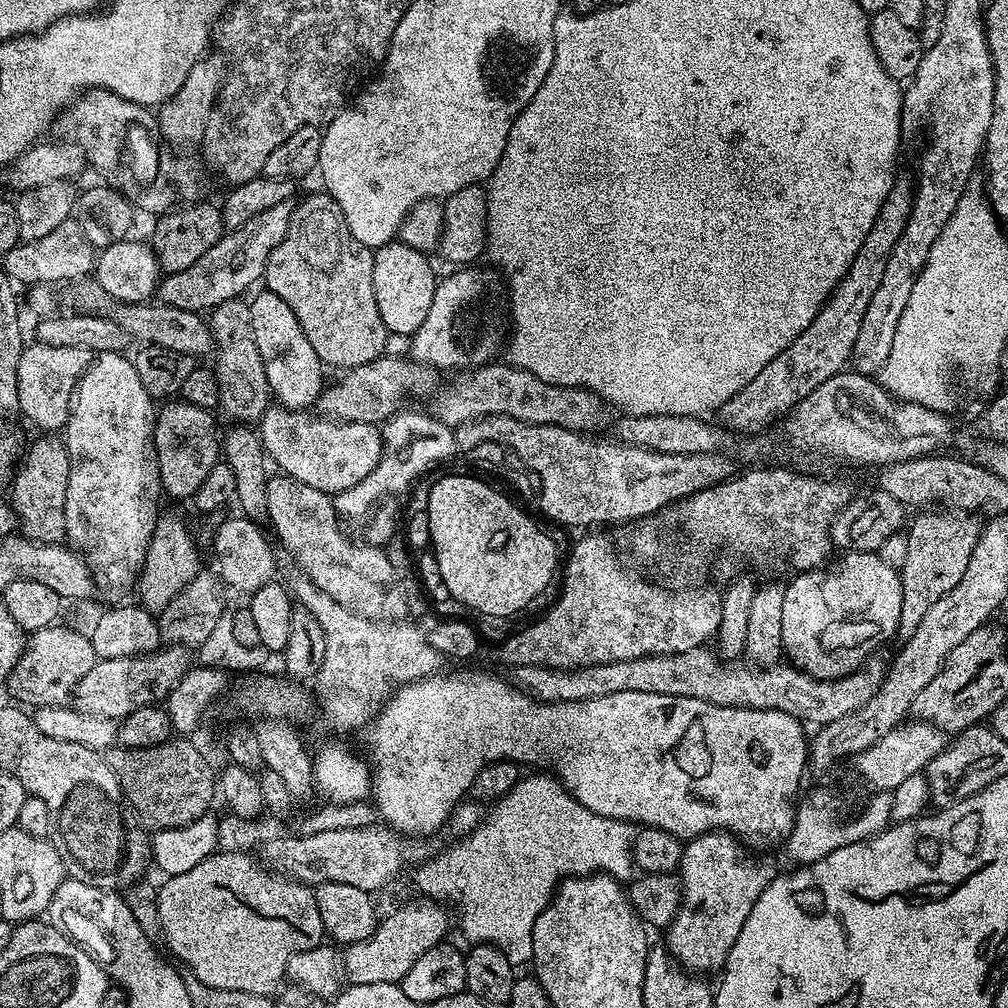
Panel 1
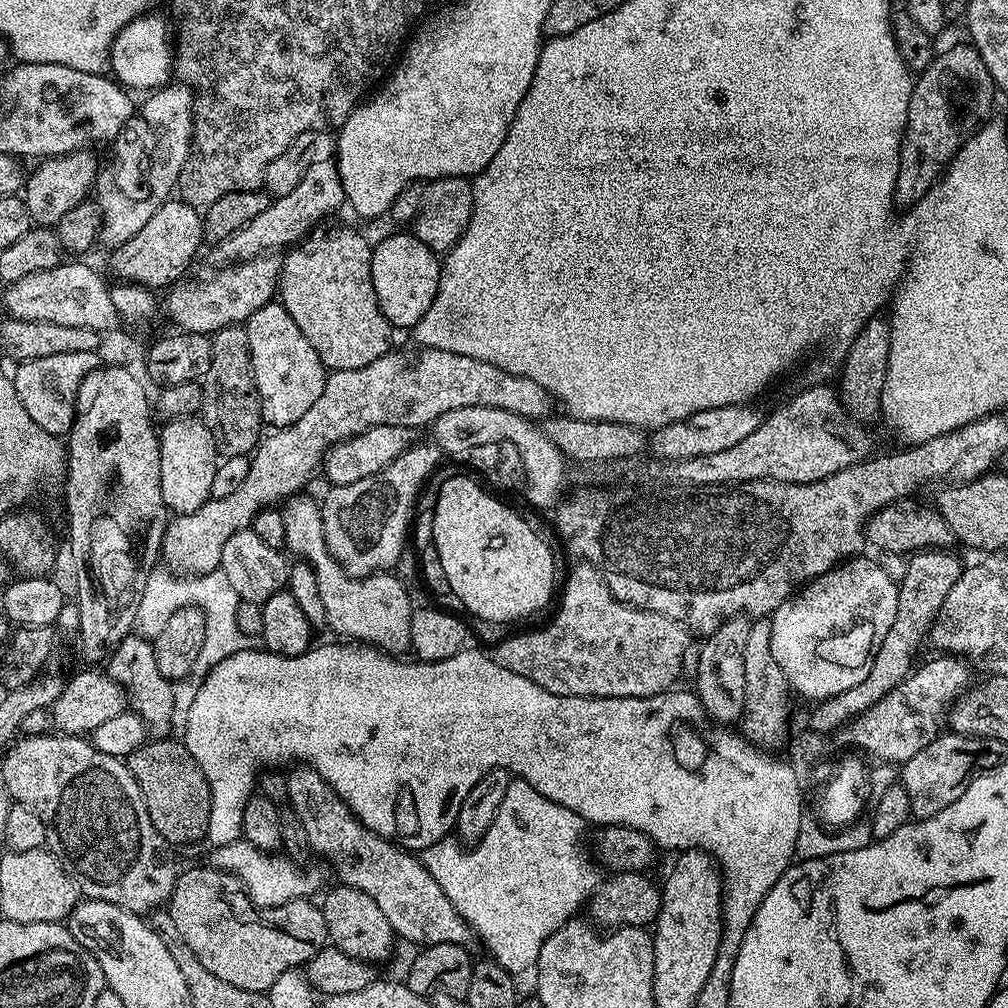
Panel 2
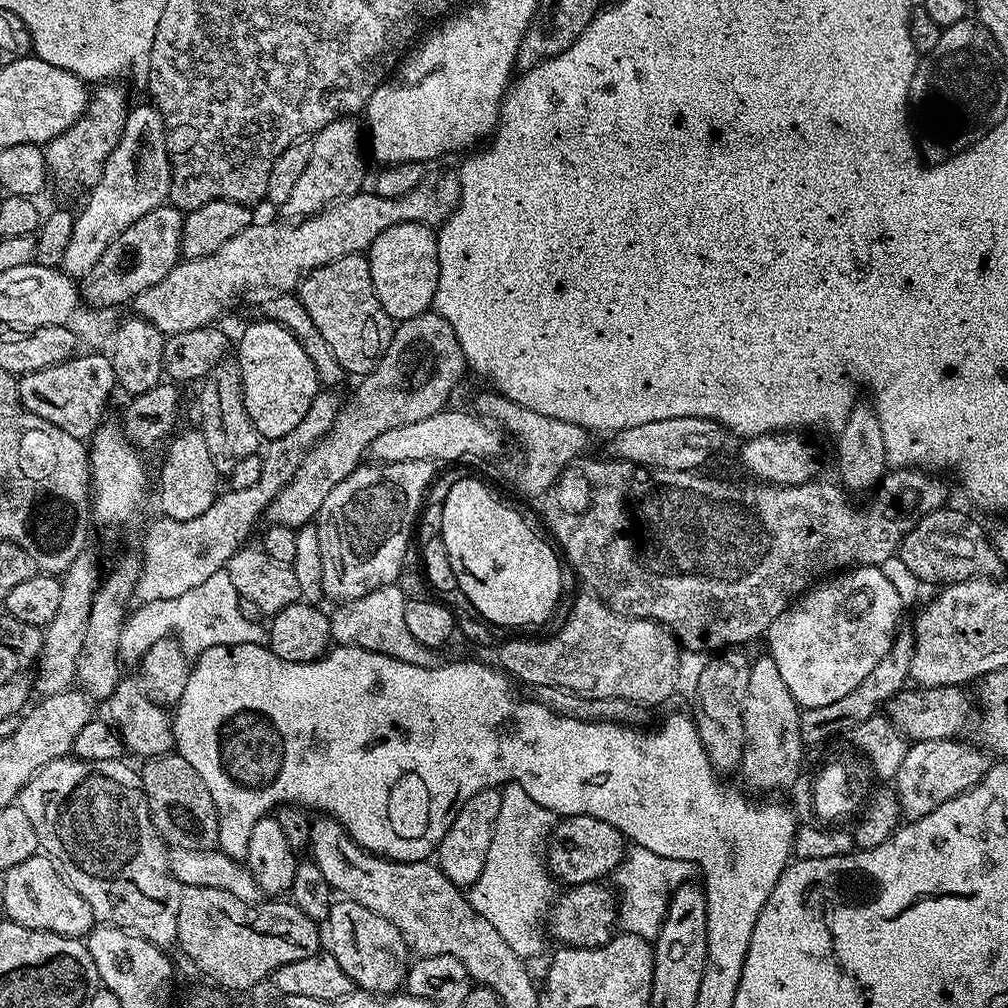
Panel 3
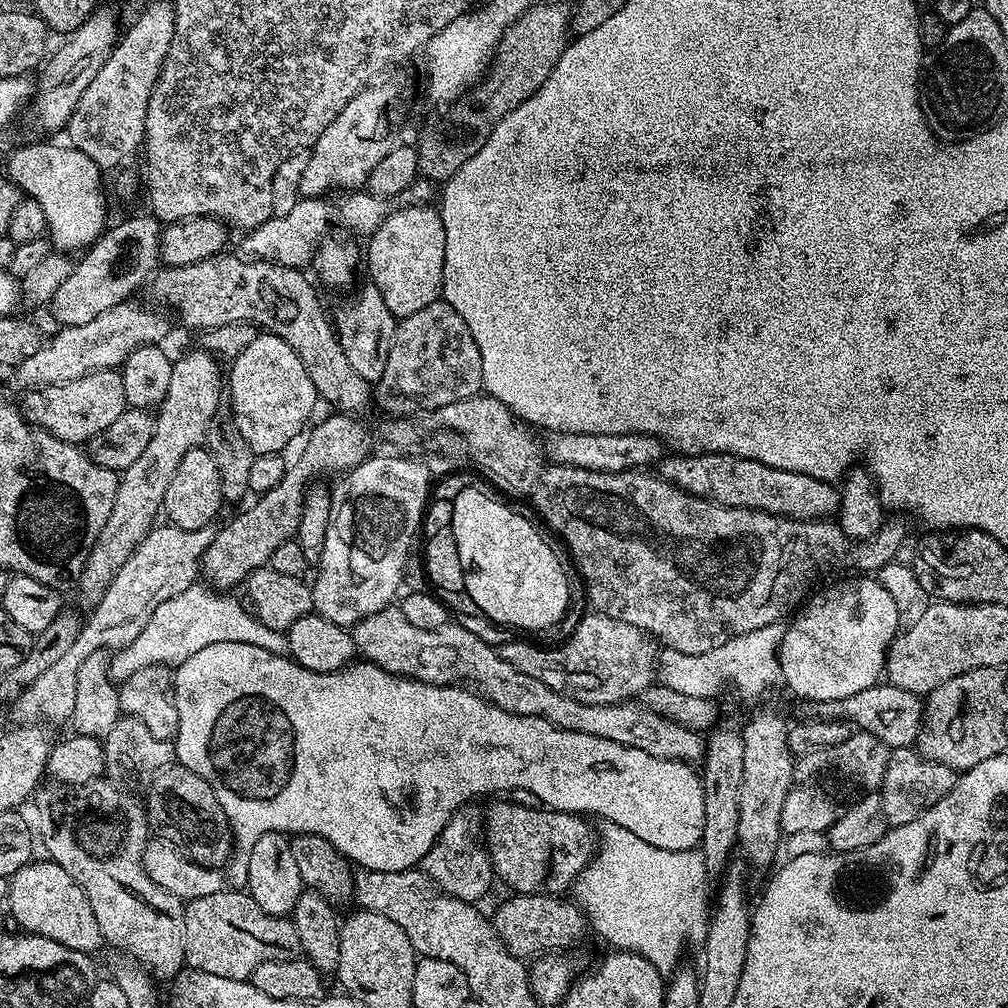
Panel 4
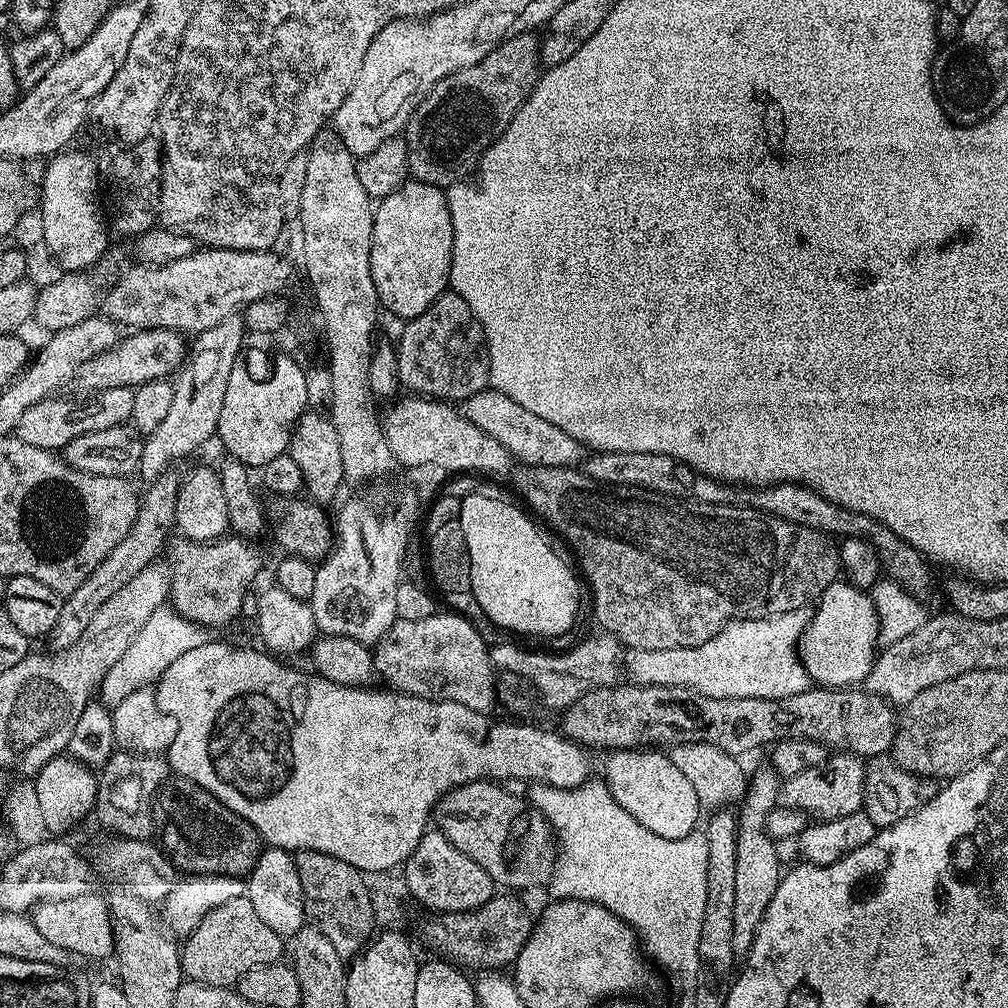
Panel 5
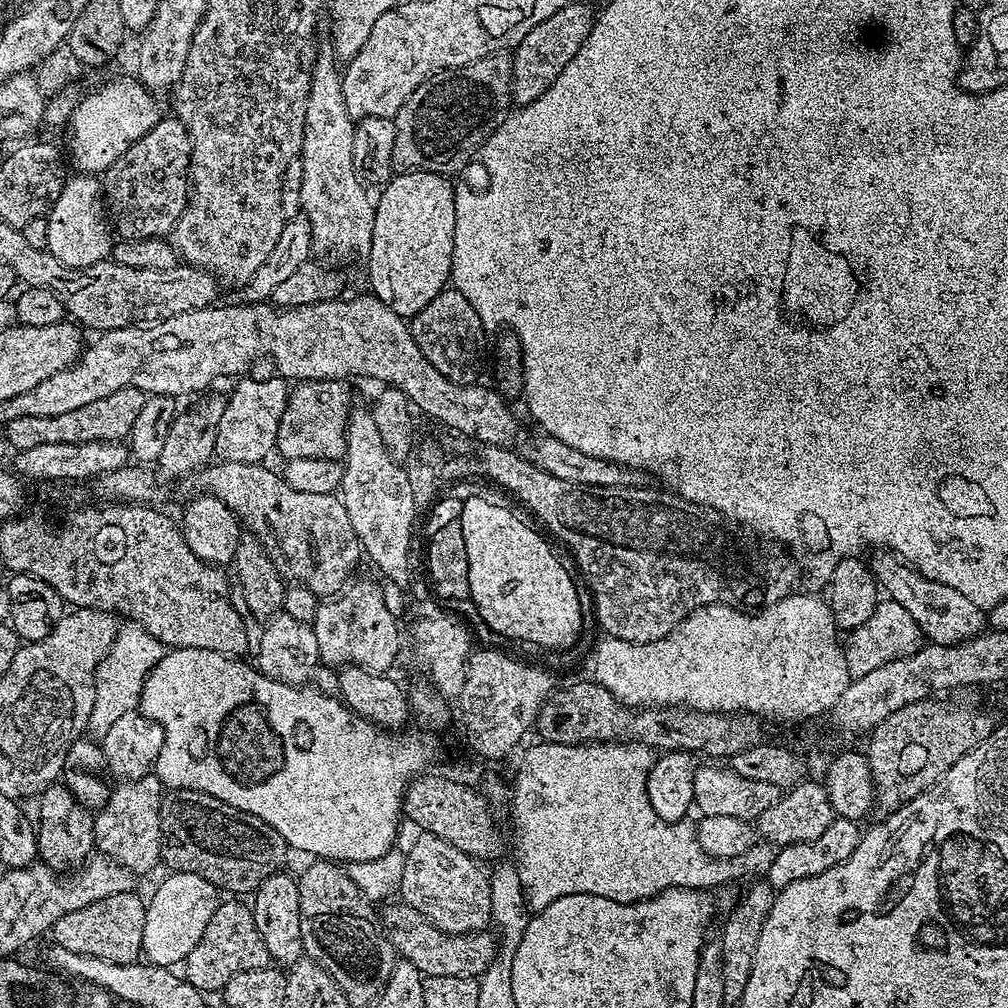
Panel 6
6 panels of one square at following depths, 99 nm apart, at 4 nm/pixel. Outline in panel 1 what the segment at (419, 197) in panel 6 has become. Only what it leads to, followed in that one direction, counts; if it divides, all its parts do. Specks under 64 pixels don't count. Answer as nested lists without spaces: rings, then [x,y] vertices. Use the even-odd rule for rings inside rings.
[[[401,242],[383,244],[381,248],[375,249],[374,302],[378,302],[378,314],[382,314],[382,322],[393,336],[410,338],[418,326],[426,322],[430,301],[434,299],[438,283],[438,275],[428,259],[425,253]]]

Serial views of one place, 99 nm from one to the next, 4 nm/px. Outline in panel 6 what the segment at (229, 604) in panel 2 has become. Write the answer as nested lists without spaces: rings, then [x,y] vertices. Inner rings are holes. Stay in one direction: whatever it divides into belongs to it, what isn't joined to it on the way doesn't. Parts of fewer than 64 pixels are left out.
[[[124,622],[117,627],[116,637],[110,650],[102,658],[96,671],[96,689],[94,690],[94,710],[90,710],[87,731],[103,734],[118,718],[137,711],[140,707],[142,686],[154,666],[164,657],[166,646],[154,634],[135,622]]]

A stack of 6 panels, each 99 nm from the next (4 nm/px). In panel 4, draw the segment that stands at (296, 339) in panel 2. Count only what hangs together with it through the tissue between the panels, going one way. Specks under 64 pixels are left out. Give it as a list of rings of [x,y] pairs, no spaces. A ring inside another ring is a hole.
[[[257,334],[254,342],[250,342],[250,346],[246,346],[246,350],[242,350],[242,354],[231,361],[229,368],[232,369],[226,372],[226,392],[232,395],[230,411],[238,426],[238,434],[242,434],[246,446],[250,446],[255,455],[283,453],[283,448],[300,431],[305,431],[304,423],[311,418],[312,411],[318,405],[316,387],[314,382],[310,382],[310,374],[306,374],[306,366],[302,366],[302,358],[298,358],[298,354],[294,354],[294,350],[290,350],[280,336]]]

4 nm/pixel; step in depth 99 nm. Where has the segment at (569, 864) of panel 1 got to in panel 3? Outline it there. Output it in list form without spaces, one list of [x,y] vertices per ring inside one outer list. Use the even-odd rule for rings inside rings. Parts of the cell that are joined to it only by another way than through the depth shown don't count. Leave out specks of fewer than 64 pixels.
[[[515,781],[501,787],[502,805],[494,838],[478,881],[468,890],[471,904],[523,960],[539,954],[546,940],[543,920],[556,898],[555,879],[547,866],[547,845],[556,815],[538,804]]]

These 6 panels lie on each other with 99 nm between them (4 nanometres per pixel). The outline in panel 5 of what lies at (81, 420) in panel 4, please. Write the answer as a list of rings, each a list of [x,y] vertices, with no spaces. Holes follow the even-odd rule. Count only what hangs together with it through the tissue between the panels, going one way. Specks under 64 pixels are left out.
[[[103,388],[101,392],[93,392],[85,395],[85,400],[56,400],[60,398],[49,398],[42,402],[34,402],[34,406],[30,406],[30,410],[26,410],[20,415],[20,421],[14,433],[22,442],[26,442],[30,446],[38,446],[39,448],[46,448],[49,450],[62,450],[66,446],[66,442],[70,442],[70,438],[78,438],[78,434],[90,434],[94,430],[110,430],[110,426],[118,426],[119,424],[126,424],[131,421],[132,411],[134,410],[134,391],[130,388]]]

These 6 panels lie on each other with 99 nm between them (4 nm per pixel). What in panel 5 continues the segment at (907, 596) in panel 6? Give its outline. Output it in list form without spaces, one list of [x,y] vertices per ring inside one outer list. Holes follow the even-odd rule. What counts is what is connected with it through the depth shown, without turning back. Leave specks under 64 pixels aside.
[[[785,482],[752,491],[740,490],[737,492],[740,492],[735,500],[737,505],[751,505],[756,511],[764,512],[767,516],[776,516],[779,520],[787,520],[789,524],[801,524],[807,528],[815,528],[816,531],[823,532],[832,538],[866,538],[876,552],[879,567],[886,573],[887,579],[896,581],[917,598],[924,598],[924,595],[927,594],[928,587],[932,584],[931,570],[933,571],[929,561],[921,556],[914,546],[910,546],[902,538],[898,538],[898,534],[891,532],[884,524],[871,520],[869,516],[863,516],[861,512],[851,512],[848,508],[838,506],[834,502],[822,498],[822,494],[801,484]]]

